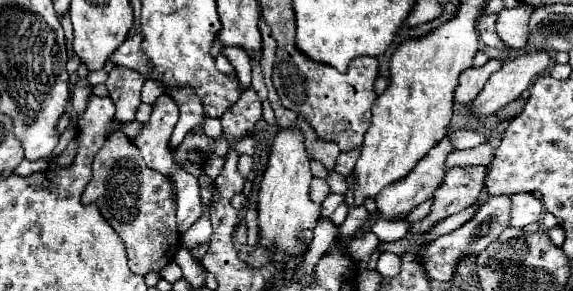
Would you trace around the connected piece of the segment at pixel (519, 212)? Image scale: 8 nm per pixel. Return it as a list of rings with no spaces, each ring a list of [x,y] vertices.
[[[520,192],[520,194],[512,194],[510,196],[510,224],[514,228],[524,228],[532,222],[540,222],[544,208],[542,202],[530,194],[530,192]]]

